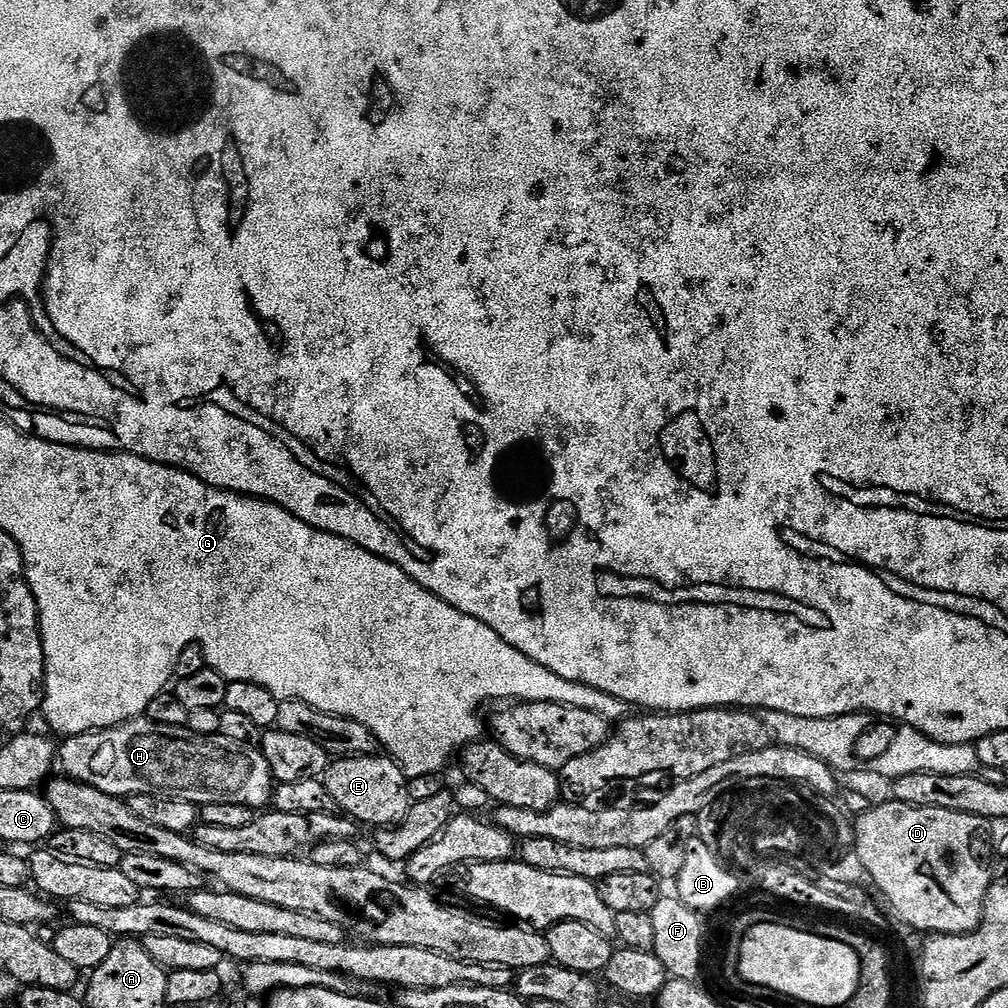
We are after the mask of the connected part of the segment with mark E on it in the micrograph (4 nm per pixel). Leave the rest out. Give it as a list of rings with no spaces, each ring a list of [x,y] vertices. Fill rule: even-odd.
[[[384,754],[333,759],[322,779],[326,790],[330,790],[334,797],[337,809],[355,820],[357,825],[369,824],[372,830],[401,824],[414,803],[408,789],[409,777],[404,775],[395,760]]]

